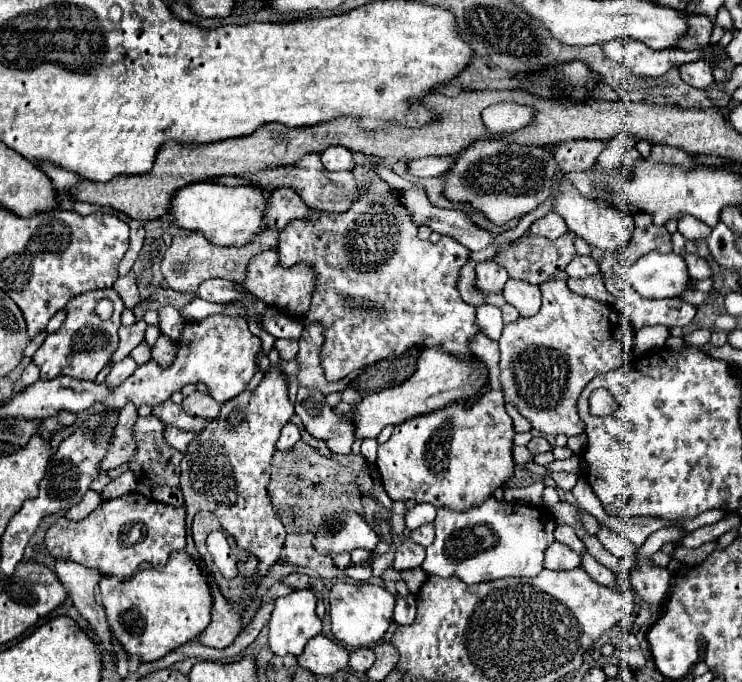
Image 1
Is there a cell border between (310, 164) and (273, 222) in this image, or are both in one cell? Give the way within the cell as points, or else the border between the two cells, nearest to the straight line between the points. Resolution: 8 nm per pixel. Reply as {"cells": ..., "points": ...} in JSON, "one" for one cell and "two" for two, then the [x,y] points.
{"cells":"two","points":[[268,196],[278,190],[278,188],[291,188],[291,191],[294,191],[295,195],[298,195],[299,199],[302,199],[302,202],[307,206]]}

